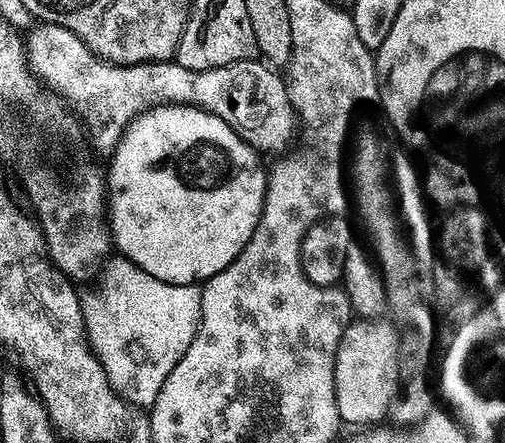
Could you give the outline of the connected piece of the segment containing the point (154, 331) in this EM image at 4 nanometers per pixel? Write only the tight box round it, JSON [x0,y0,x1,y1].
[83,256,202,408]

